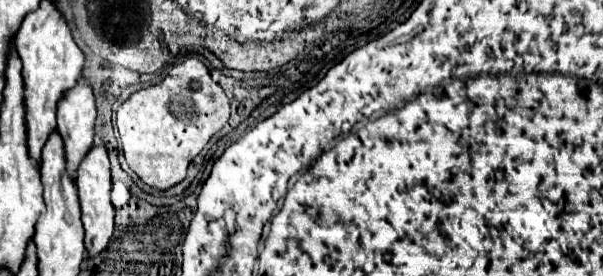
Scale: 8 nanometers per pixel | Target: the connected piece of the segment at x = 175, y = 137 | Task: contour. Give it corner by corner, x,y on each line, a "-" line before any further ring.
197,57
175,65
161,83
135,91
117,109
117,129
129,167
151,187
169,189
185,179
189,163
229,121
229,99

